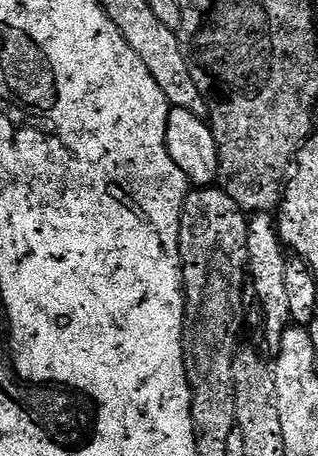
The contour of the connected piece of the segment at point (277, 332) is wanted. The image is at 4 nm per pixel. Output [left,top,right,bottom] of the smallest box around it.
[248,212,291,355]

